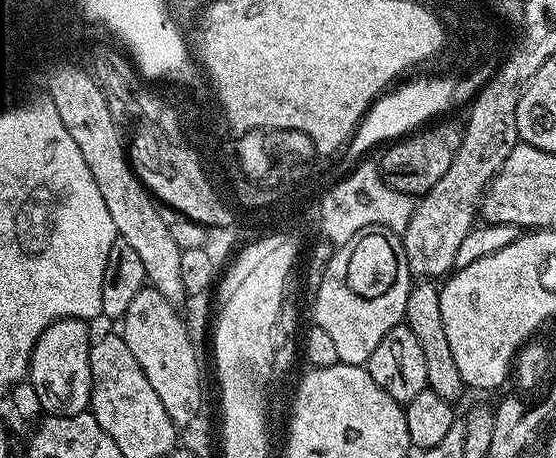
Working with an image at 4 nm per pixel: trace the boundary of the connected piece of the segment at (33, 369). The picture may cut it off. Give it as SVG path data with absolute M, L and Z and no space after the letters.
M56 319L35 341L27 381L34 387L45 415L78 415L89 407L93 392L89 327L83 319Z

